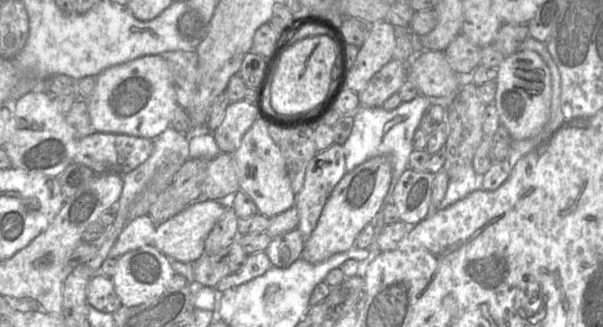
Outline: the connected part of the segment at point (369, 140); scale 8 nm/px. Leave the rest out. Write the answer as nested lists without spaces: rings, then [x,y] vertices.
[[[420,95],[415,99],[402,102],[397,108],[385,110],[382,107],[359,108],[353,113],[353,128],[348,139],[342,145],[345,155],[346,171],[350,172],[365,161],[376,157],[386,156],[392,165],[392,178],[388,193],[384,199],[386,203],[392,202],[394,188],[403,174],[409,167],[409,157],[413,149],[413,137],[419,127],[423,114],[432,105],[429,97]]]

